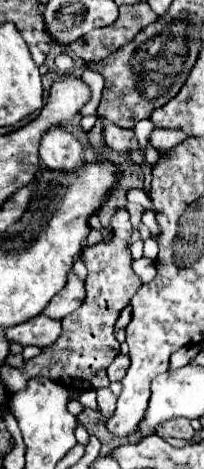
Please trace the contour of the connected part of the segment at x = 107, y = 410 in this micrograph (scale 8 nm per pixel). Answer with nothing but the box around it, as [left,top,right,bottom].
[98,389,116,419]

